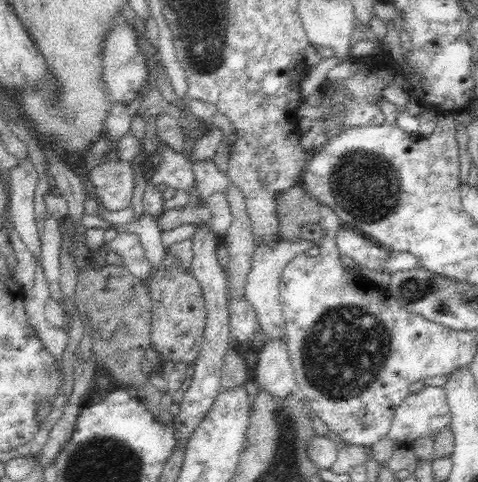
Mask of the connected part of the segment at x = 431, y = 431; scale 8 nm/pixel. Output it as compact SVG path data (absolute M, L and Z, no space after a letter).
M425 385L420 392L410 393L410 396L394 411L389 428L389 438L402 443L412 442L415 438L432 438L444 427L451 424L451 412L446 392L441 386Z

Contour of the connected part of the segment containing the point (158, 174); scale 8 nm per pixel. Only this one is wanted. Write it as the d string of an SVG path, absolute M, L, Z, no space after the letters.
M161 140L157 149L160 150L160 162L150 178L154 186L158 188L171 186L176 191L188 192L196 185L191 164L184 154L173 150Z

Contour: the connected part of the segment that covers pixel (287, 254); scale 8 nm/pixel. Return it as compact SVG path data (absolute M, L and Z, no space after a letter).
M280 237L276 238L274 242L268 242L268 244L261 244L261 242L255 242L255 244L254 256L252 256L252 264L250 264L252 268L248 272L244 297L255 308L260 327L262 327L267 338L287 342L283 308L279 299L280 275L284 267L297 254L306 253L308 249L314 246L314 243L302 238L299 241L286 241Z

